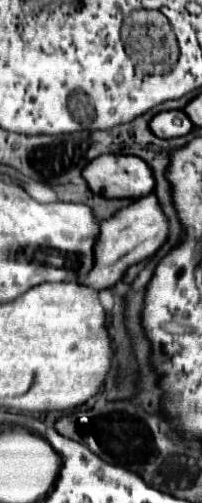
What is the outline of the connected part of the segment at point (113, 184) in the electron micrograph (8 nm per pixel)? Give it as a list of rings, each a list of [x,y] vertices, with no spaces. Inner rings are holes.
[[[103,154],[83,168],[83,178],[93,194],[105,198],[143,198],[151,194],[155,180],[151,168],[135,156]]]

